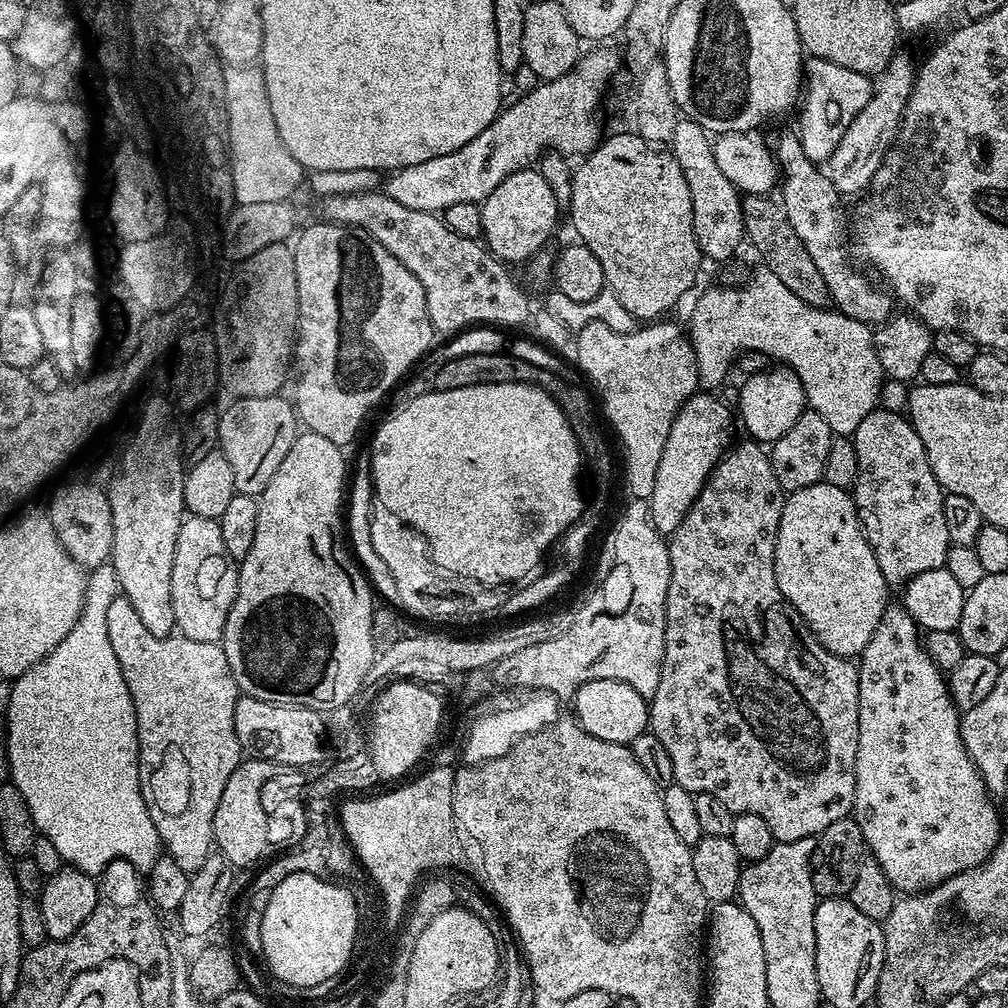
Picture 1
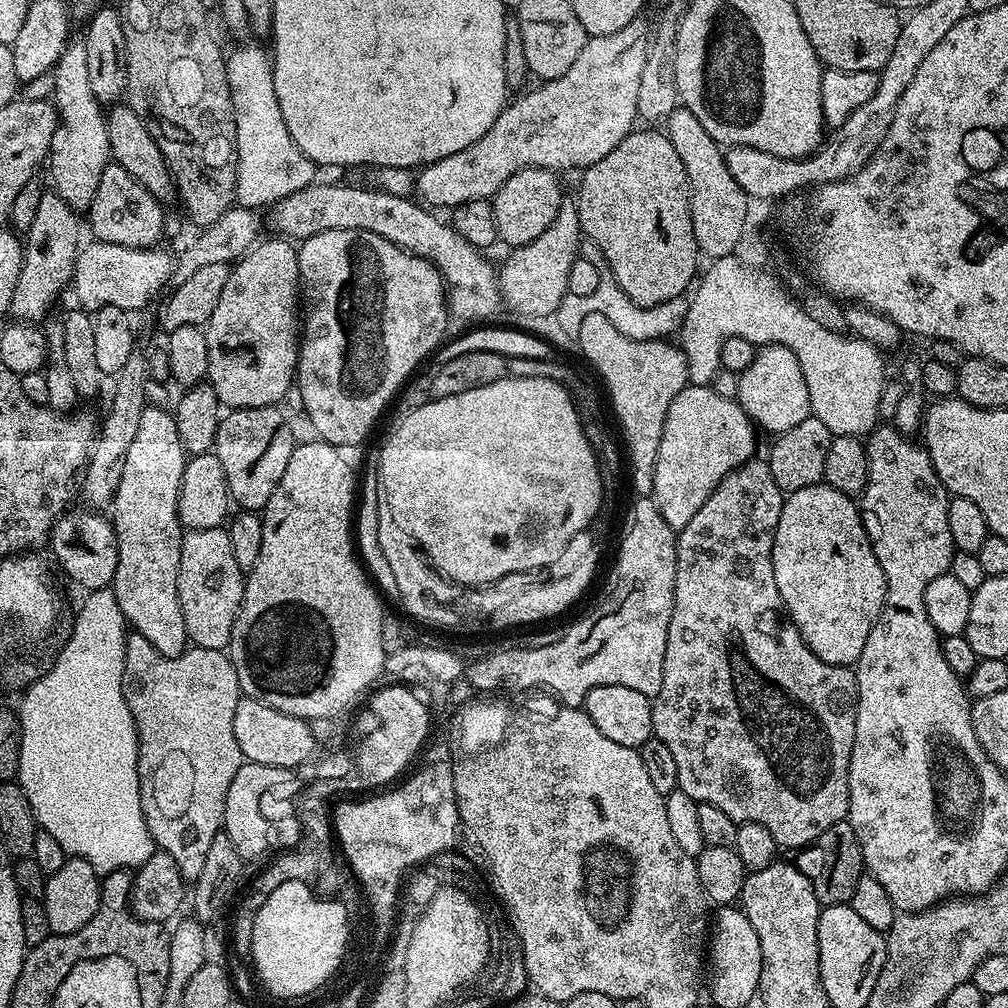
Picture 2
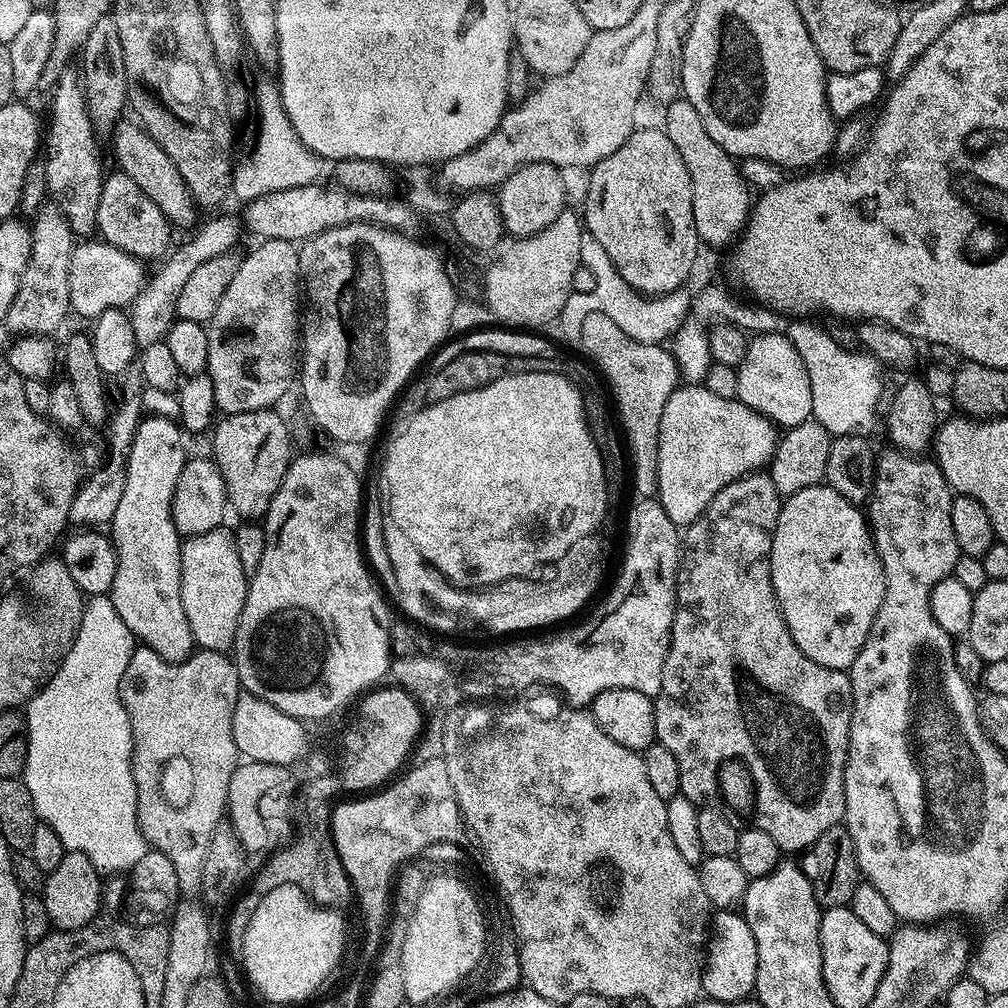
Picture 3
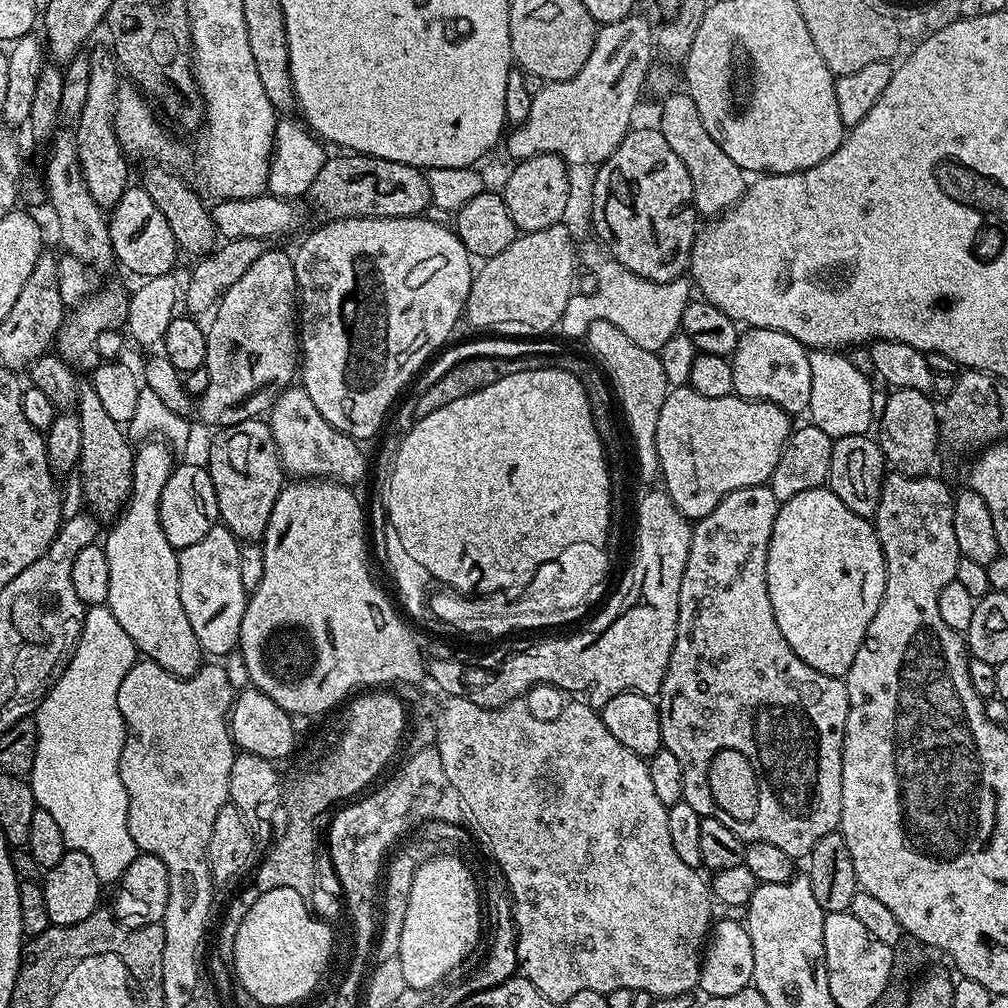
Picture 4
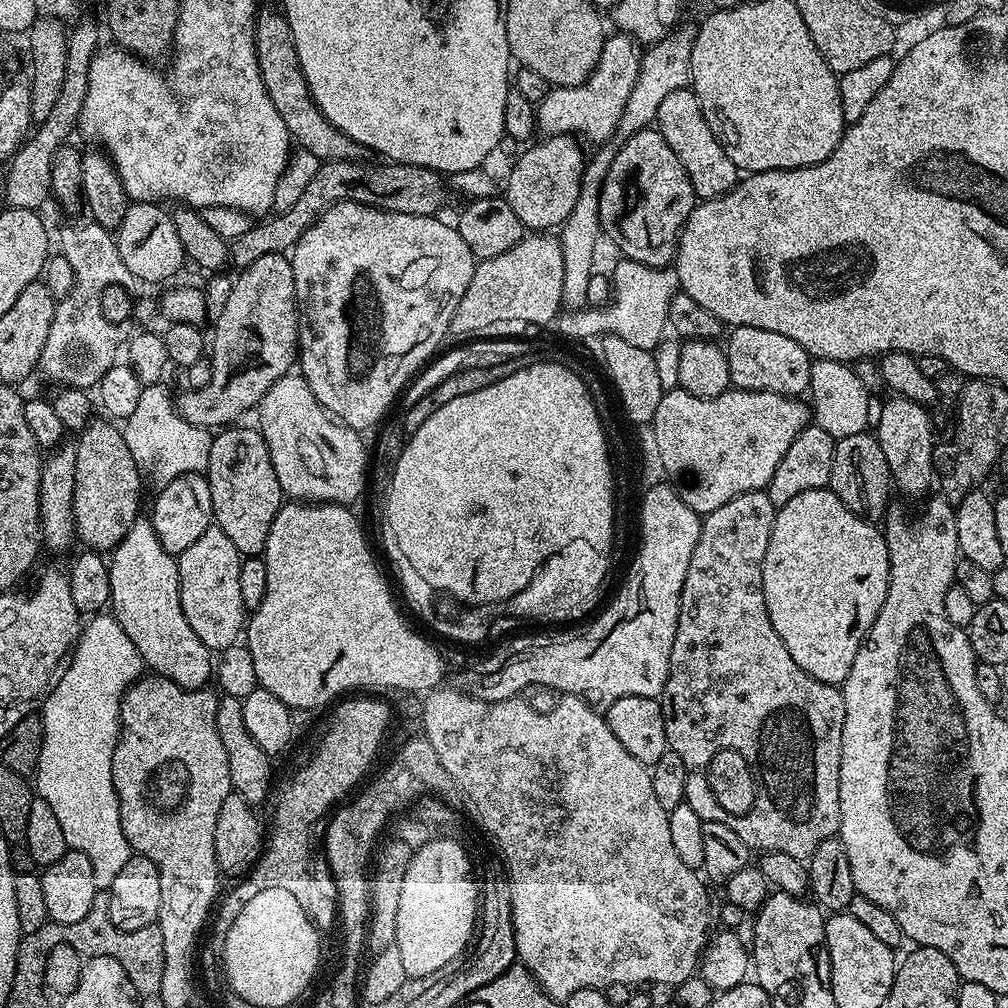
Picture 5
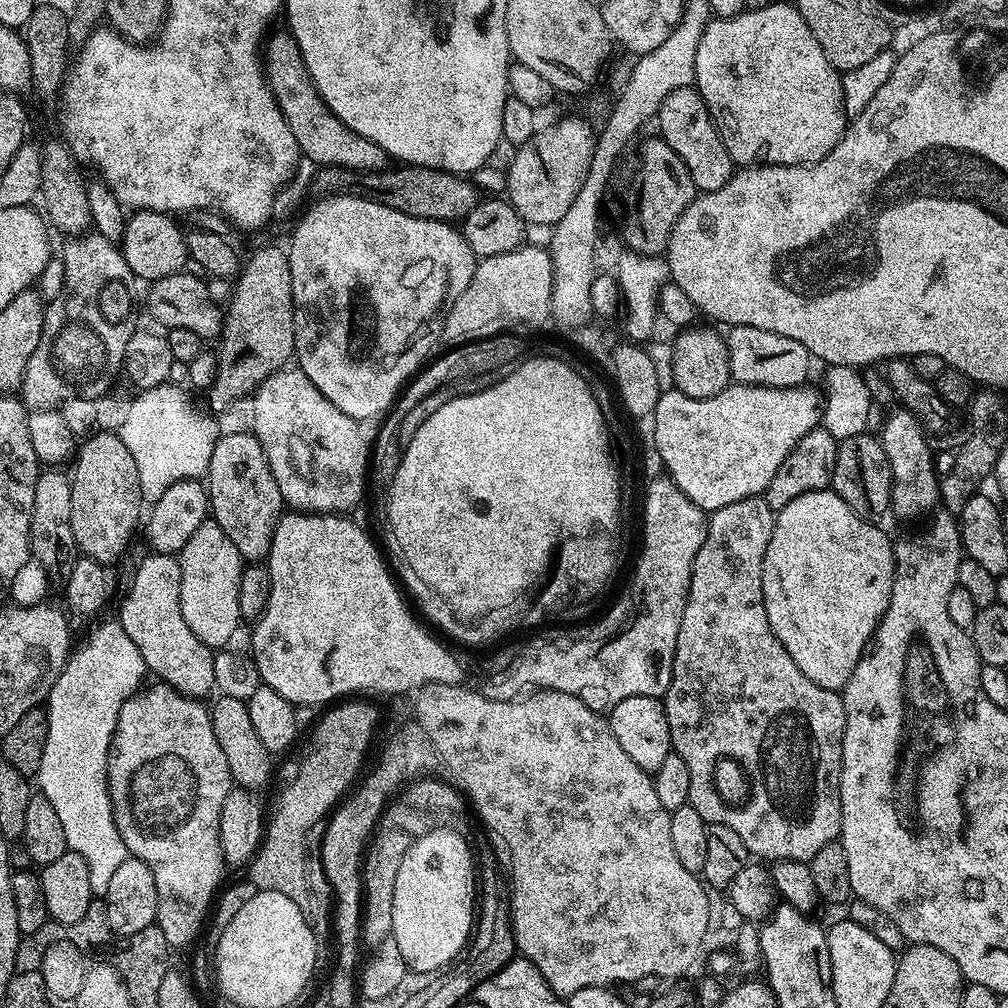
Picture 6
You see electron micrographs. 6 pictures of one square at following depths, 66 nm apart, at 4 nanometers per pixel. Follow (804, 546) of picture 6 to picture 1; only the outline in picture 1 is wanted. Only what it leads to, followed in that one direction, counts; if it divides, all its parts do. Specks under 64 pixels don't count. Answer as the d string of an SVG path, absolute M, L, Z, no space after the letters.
M827 482L787 493L776 535L776 577L784 599L798 610L818 642L839 656L859 657L890 604L890 586L878 570L878 560L860 524L853 497Z

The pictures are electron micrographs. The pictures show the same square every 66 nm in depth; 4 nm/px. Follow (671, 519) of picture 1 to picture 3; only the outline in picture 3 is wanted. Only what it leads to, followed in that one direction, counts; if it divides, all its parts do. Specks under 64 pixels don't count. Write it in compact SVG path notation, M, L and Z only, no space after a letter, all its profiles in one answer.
M704 384L678 386L666 398L662 409L662 422L658 426L658 466L656 467L656 496L662 510L678 526L692 524L710 506L714 494L730 482L751 476L753 472L767 469L776 453L777 425L762 414L750 410L738 399L720 398Z

